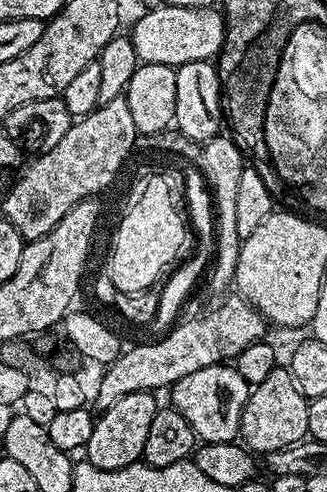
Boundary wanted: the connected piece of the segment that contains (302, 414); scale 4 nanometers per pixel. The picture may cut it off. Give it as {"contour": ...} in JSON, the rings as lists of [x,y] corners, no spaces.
{"contour":[[[277,368],[262,380],[262,384],[251,387],[242,412],[239,437],[248,450],[260,456],[293,446],[295,442],[305,441],[308,432],[308,404],[298,384],[292,378],[288,368]]]}

